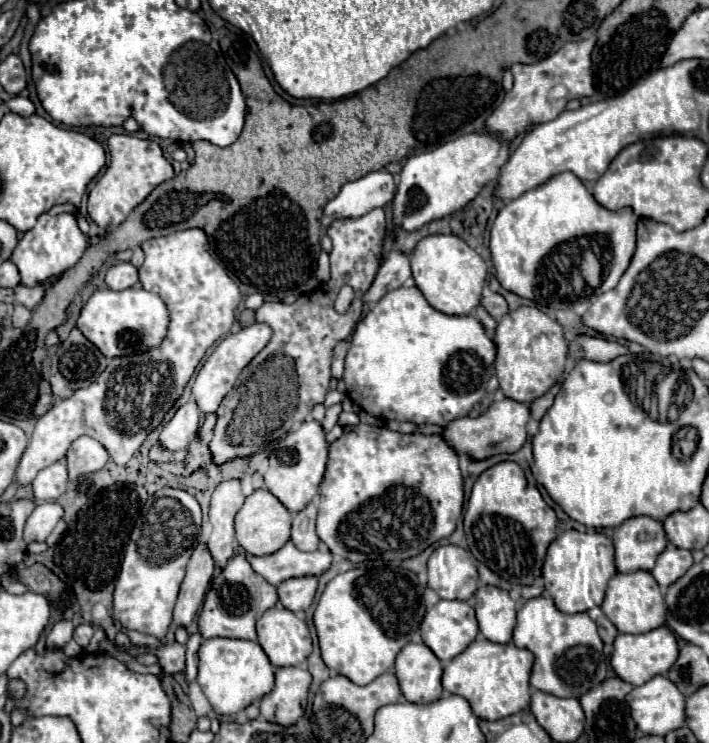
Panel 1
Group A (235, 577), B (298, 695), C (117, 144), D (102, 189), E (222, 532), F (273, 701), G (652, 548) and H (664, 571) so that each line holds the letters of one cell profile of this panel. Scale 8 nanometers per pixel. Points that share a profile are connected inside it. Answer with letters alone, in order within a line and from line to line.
A
B F
C D
E
G
H

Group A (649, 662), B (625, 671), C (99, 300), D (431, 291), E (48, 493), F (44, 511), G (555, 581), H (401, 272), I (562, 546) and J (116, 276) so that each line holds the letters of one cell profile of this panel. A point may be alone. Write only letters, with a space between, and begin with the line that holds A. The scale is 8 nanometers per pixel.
A B
C
D
E
F
G I
H
J

